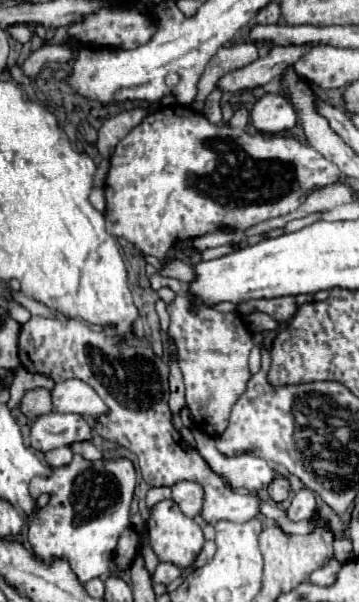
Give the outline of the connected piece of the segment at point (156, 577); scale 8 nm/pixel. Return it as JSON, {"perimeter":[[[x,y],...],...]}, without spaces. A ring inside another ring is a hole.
{"perimeter":[[[159,564],[157,566],[157,570],[155,570],[155,574],[153,574],[153,582],[161,582],[161,584],[171,584],[175,578],[179,578],[181,576],[181,568],[179,566],[175,566],[175,564]]]}

